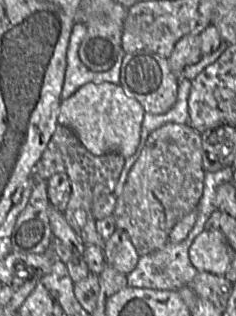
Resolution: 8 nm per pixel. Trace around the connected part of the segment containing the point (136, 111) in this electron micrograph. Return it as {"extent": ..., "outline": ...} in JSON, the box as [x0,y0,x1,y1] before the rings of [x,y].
{"extent":[58,83,146,158],"outline":[[[88,83],[62,100],[58,125],[72,129],[82,145],[93,155],[119,153],[125,158],[135,154],[141,140],[142,122],[146,111],[118,83]]]}

